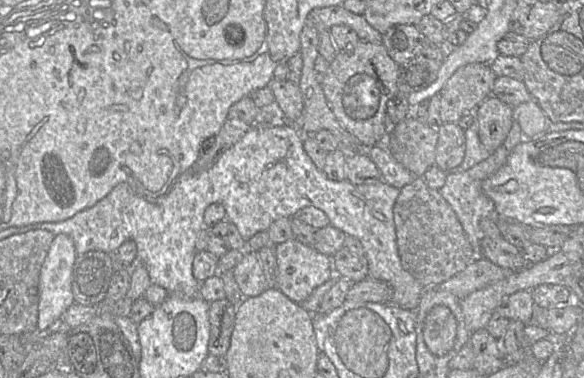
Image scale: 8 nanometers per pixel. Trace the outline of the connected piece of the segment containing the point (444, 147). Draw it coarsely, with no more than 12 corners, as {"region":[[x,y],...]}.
{"region":[[457,123],[438,128],[435,165],[450,172],[465,154]]}

